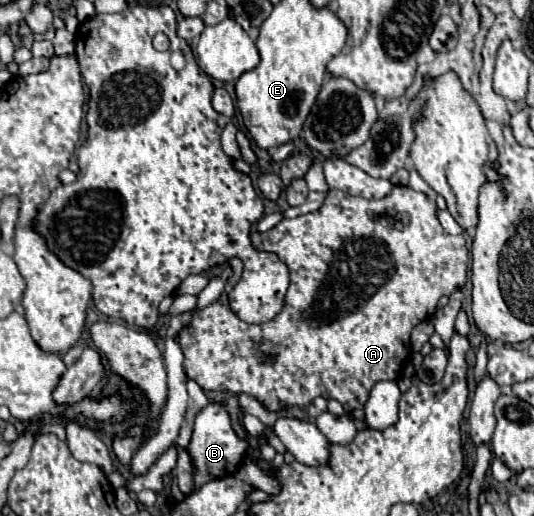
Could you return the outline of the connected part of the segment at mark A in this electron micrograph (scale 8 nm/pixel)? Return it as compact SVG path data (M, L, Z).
M395 186L393 192L381 200L365 200L359 196L351 196L343 190L329 190L323 206L311 214L305 216L297 216L293 220L281 220L275 228L271 228L265 234L253 232L251 234L251 244L257 250L263 252L273 252L279 256L279 260L283 264L287 264L289 268L289 276L291 276L291 284L287 288L285 294L285 306L283 310L269 322L265 324L247 324L243 320L239 320L227 302L227 290L221 294L221 298L205 308L195 308L193 310L193 318L189 324L185 324L179 332L179 346L185 354L183 360L183 370L187 374L187 378L195 380L203 390L219 390L219 392L231 392L231 394L249 394L253 398L257 398L265 410L269 412L279 412L283 408L291 408L291 406L299 406L305 408L309 406L315 398L333 398L337 402L341 402L341 406L345 408L345 412L351 412L355 408L363 408L371 388L381 382L381 380L397 380L411 356L411 348L409 348L409 334L411 330L433 316L437 302L443 294L453 294L457 290L461 290L465 286L467 280L467 262L469 262L469 250L465 246L465 238L463 236L451 236L447 234L439 220L437 220L437 204L423 192L415 192L413 188L407 186Z

